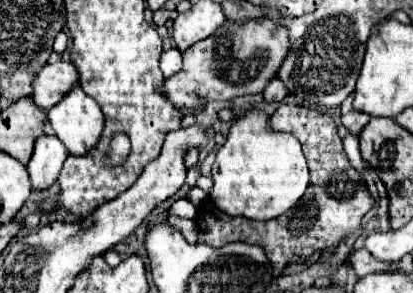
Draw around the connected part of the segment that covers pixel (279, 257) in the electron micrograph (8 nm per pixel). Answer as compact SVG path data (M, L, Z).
M283 103L271 115L271 125L275 131L293 133L303 145L311 179L305 195L299 199L299 205L295 205L277 219L251 221L245 217L231 217L227 213L223 215L223 211L215 209L215 203L209 197L203 207L197 207L197 243L205 243L211 247L223 247L233 241L259 245L265 251L275 277L279 277L289 263L295 263L299 259L305 261L315 251L335 249L351 231L361 227L363 215L373 207L375 201L369 195L369 189L363 183L361 175L351 167L343 151L341 137L337 135L337 127L329 115L303 105Z

